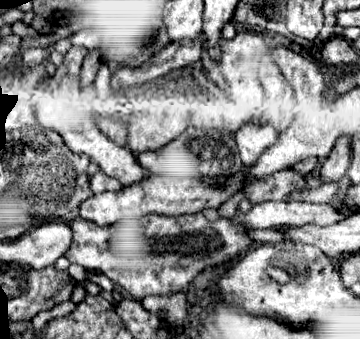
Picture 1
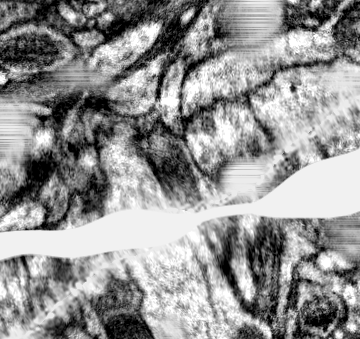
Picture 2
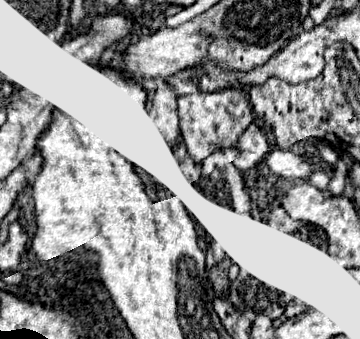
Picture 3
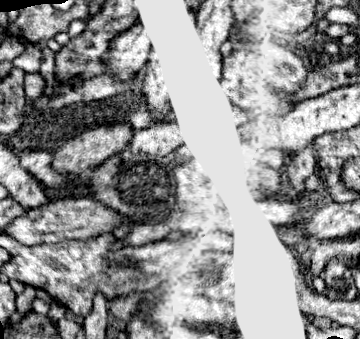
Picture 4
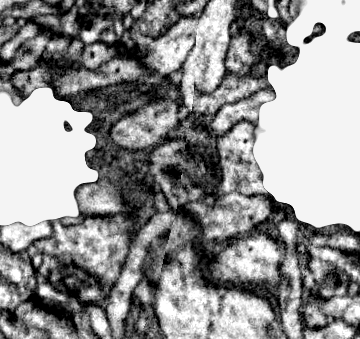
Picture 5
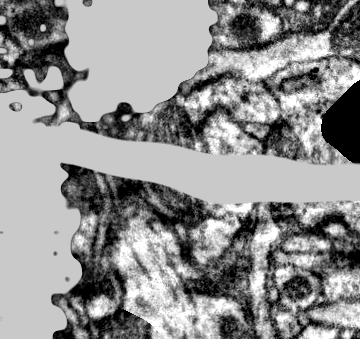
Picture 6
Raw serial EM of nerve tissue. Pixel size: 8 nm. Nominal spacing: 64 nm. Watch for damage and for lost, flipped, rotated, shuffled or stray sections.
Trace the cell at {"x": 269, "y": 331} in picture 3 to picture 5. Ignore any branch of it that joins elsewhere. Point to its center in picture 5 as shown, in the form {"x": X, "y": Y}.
{"x": 312, "y": 317}

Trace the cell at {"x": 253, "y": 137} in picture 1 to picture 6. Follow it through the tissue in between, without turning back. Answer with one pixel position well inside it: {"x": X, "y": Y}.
{"x": 229, "y": 147}

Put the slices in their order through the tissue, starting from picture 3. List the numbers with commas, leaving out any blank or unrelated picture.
3, 2, 6, 5, 4, 1

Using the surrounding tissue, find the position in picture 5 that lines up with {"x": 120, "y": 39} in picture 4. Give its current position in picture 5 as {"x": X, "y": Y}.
{"x": 175, "y": 21}

